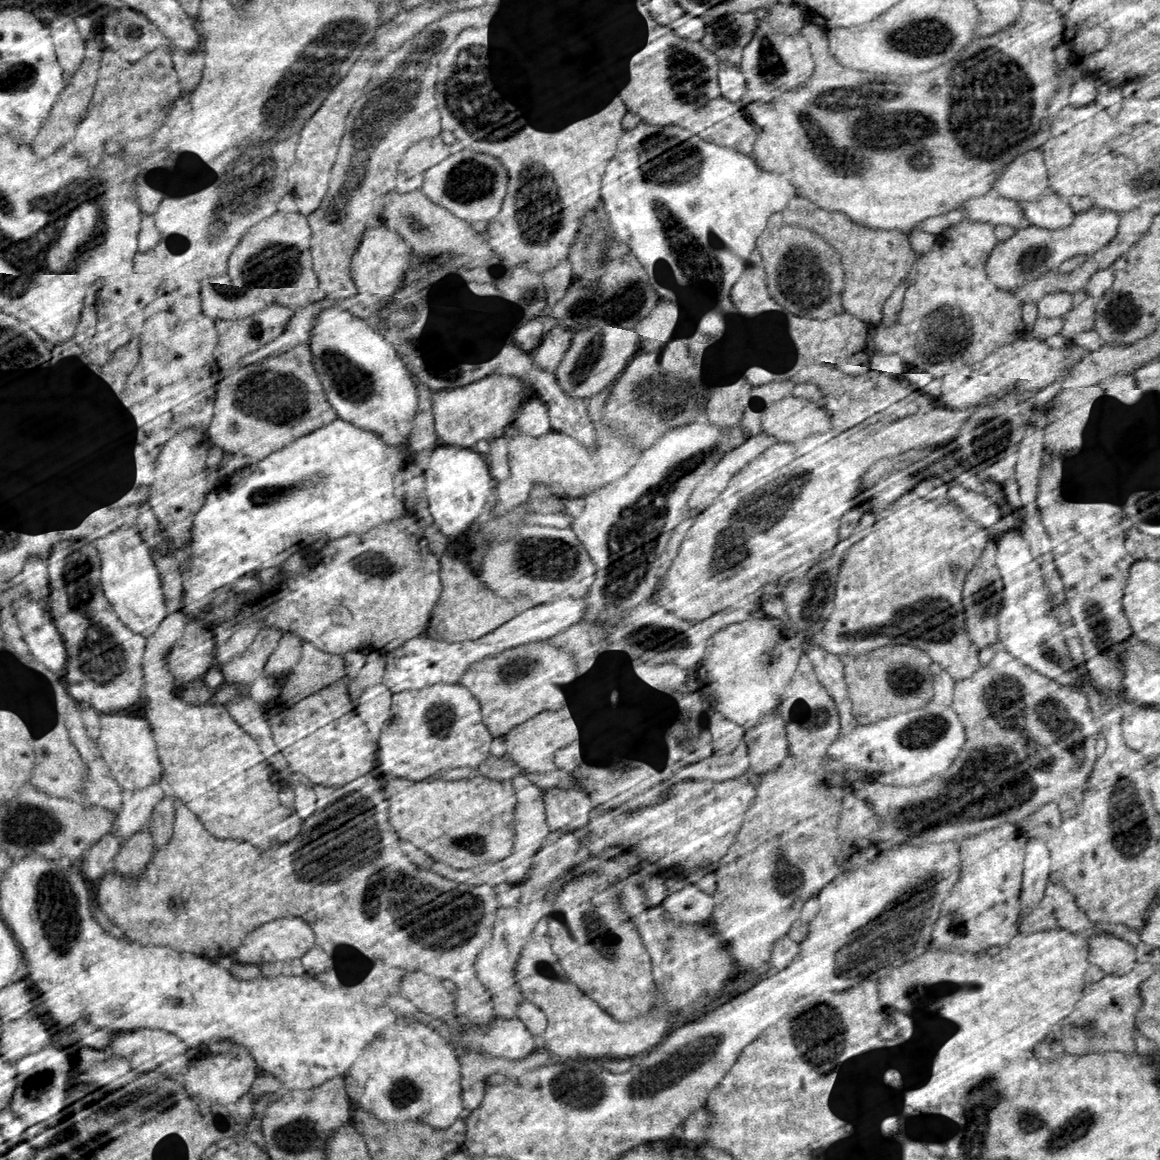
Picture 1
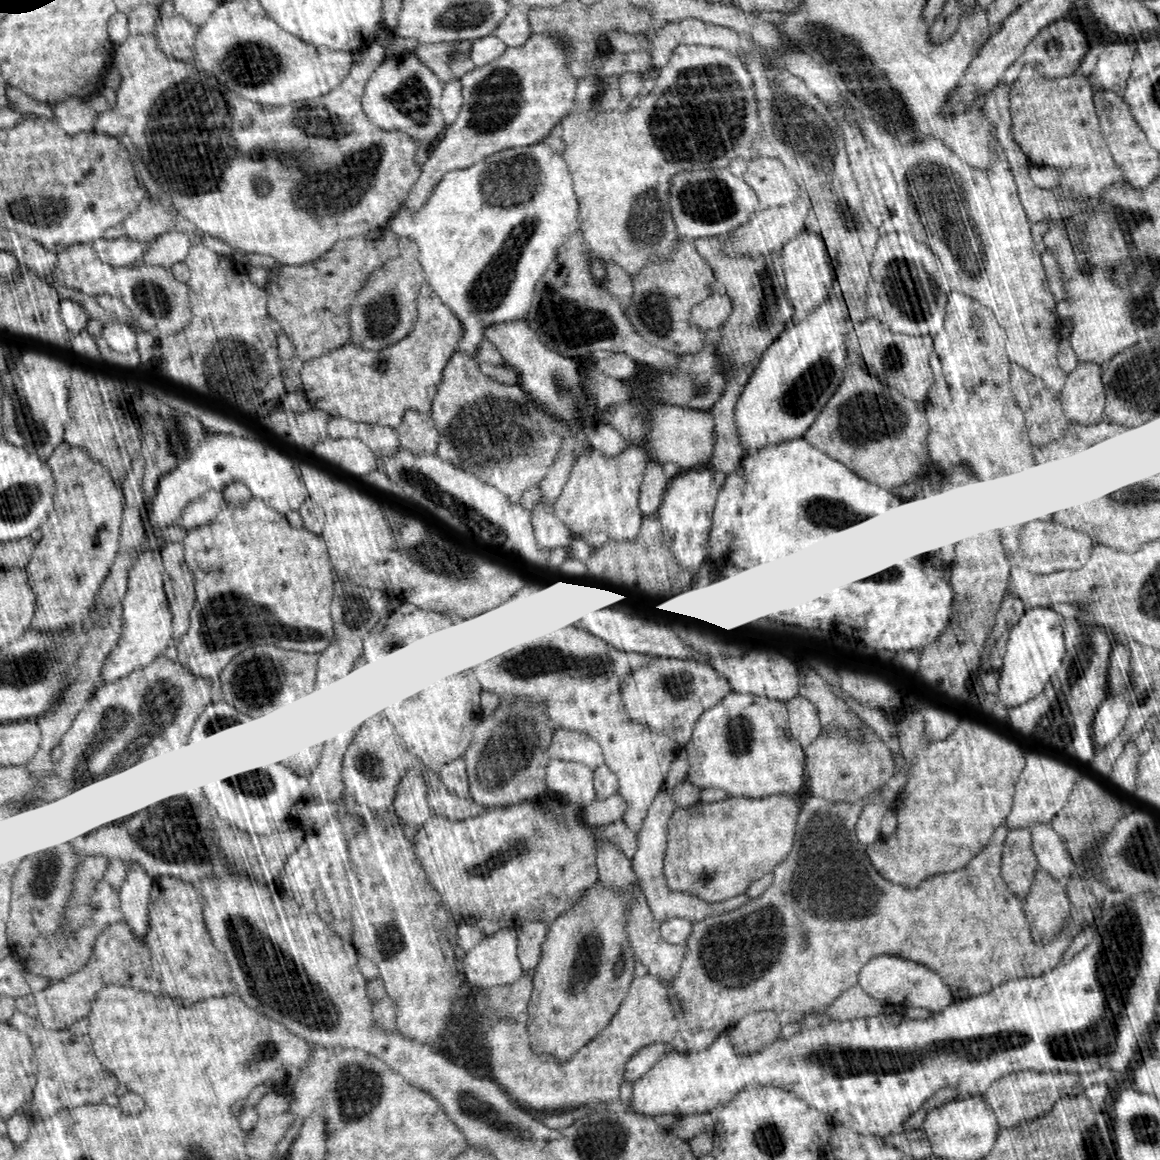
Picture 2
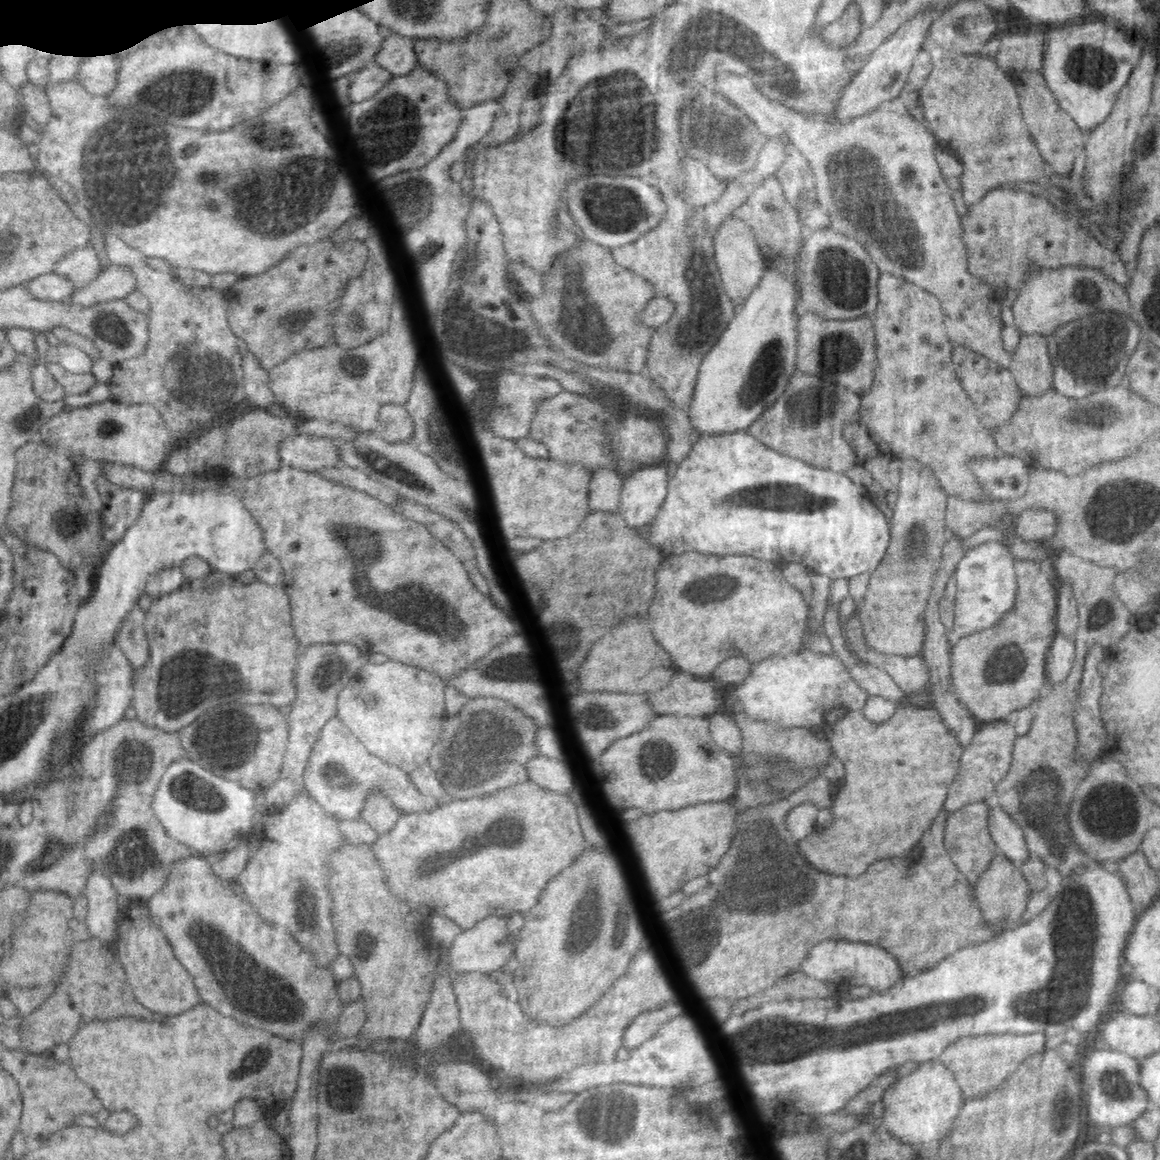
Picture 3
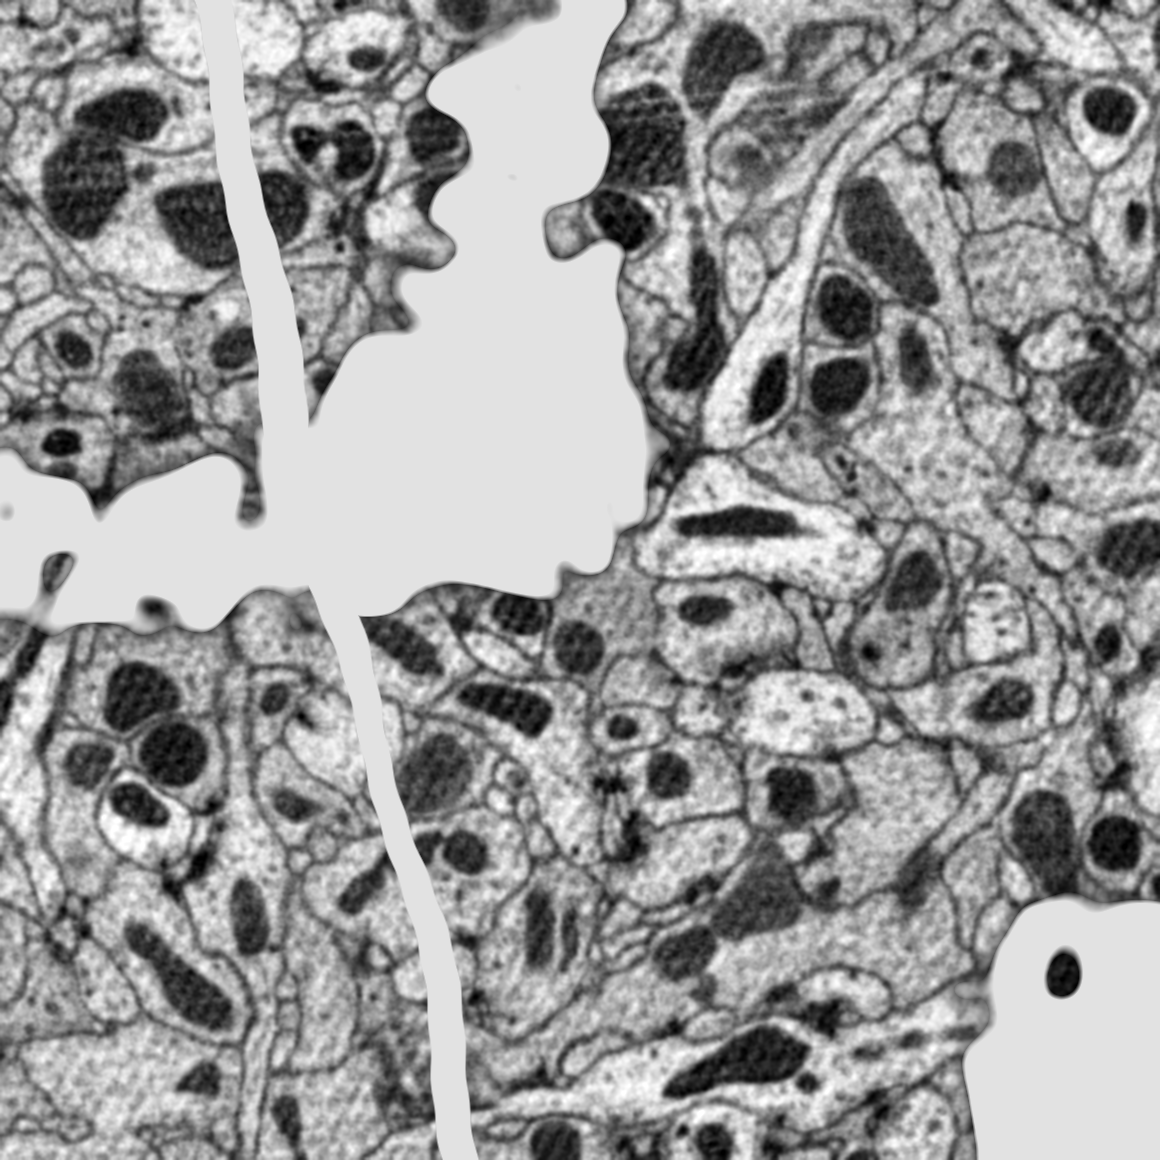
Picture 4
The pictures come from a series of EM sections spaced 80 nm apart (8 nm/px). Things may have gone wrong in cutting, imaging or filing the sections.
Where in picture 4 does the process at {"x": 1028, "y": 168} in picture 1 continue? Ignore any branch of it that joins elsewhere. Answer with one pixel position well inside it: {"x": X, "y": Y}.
{"x": 34, "y": 282}

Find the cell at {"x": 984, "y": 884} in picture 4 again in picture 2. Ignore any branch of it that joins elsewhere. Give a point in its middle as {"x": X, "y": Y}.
{"x": 1019, "y": 864}

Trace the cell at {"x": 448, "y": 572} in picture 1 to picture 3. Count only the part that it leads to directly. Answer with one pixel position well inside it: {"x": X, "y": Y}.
{"x": 624, "y": 660}

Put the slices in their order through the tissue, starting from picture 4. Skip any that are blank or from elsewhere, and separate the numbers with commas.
4, 3, 2, 1

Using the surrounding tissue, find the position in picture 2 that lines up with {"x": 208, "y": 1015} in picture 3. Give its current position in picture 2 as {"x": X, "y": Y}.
{"x": 233, "y": 1006}

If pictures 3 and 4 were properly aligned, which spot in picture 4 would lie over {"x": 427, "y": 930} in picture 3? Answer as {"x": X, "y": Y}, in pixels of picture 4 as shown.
{"x": 360, "y": 954}

